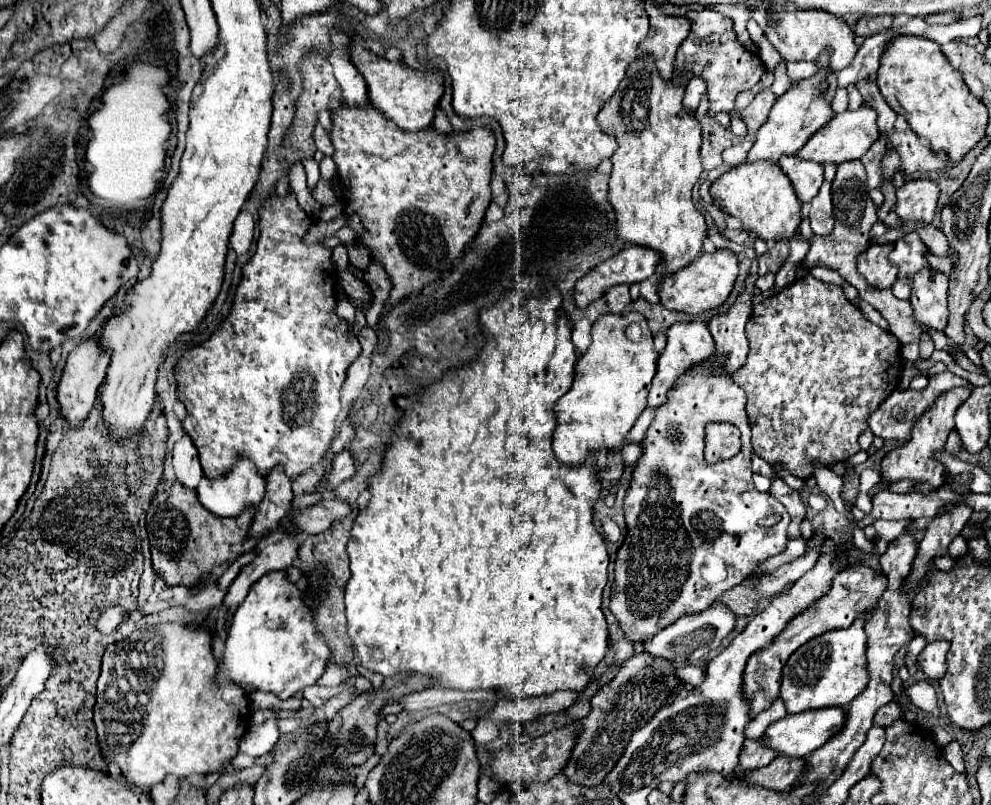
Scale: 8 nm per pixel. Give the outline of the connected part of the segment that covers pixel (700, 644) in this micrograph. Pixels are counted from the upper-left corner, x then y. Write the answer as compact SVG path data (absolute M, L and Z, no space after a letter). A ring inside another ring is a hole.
M713 603L703 613L681 617L679 621L669 625L667 629L659 631L649 643L645 643L645 651L653 653L657 657L671 659L675 663L685 663L685 661L687 663L697 663L699 659L703 659L707 653L715 651L723 643L723 639L735 629L735 623L737 623L735 613L731 613L731 609L727 609L727 605Z

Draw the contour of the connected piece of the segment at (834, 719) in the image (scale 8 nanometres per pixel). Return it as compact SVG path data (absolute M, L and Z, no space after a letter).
M817 709L815 713L797 713L797 715L785 715L779 721L773 721L765 733L759 737L759 743L767 749L773 749L777 755L785 757L807 757L821 745L829 741L829 737L835 735L843 727L845 713L843 709Z

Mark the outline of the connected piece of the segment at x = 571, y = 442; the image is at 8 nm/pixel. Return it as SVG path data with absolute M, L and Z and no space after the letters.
M627 313L627 315L601 315L593 329L591 329L591 345L587 353L575 365L575 379L573 387L567 395L563 395L557 405L555 413L559 419L559 427L553 433L553 451L561 465L565 467L581 467L589 457L605 451L617 453L627 443L627 435L639 415L647 409L647 395L651 389L651 379L657 367L657 353L653 349L653 337L647 327L647 319L641 313Z

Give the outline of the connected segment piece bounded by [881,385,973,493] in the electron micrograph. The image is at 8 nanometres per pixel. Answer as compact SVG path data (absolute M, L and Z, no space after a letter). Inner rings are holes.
M967 385L967 387L955 387L955 389L949 389L947 393L941 393L939 399L935 401L935 405L931 405L931 409L927 411L927 415L923 415L917 421L917 425L913 427L911 439L905 445L895 447L893 451L889 451L883 457L883 461L881 461L881 481L885 483L885 487L893 485L893 483L897 483L901 479L913 479L915 481L915 491L931 493L931 491L945 485L947 469L935 459L935 455L943 451L947 435L955 427L955 421L953 421L955 409L969 397L971 389L973 387Z

